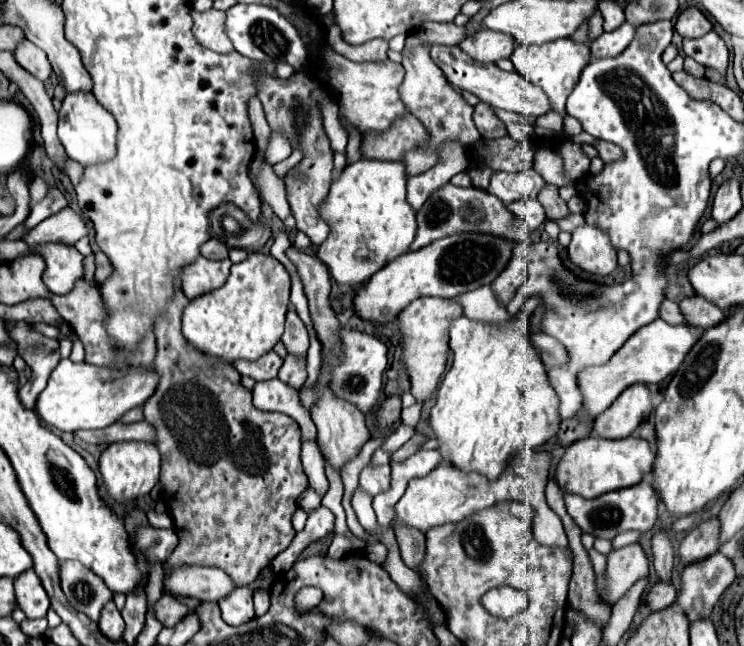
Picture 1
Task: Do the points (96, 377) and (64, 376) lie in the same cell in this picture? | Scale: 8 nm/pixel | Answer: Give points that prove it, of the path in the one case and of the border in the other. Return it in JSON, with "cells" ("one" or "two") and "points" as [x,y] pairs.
{"cells":"one","points":[[80,376]]}

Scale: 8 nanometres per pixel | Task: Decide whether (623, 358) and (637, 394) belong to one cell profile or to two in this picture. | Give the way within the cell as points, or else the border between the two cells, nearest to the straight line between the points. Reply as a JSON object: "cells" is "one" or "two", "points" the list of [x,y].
{"cells":"two","points":[[602,412],[613,404],[621,395],[621,392],[625,391],[625,388],[630,388],[633,384],[638,383],[646,384],[650,387]]}

